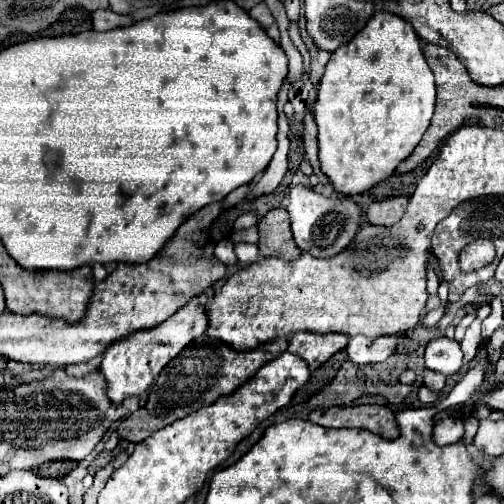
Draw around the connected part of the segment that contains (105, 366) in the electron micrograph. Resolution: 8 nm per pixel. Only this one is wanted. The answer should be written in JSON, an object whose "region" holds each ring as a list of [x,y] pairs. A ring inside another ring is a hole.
{"region":[[[206,292],[200,296],[194,296],[188,304],[184,304],[176,314],[172,314],[162,324],[148,328],[148,330],[132,332],[128,336],[124,336],[122,340],[116,340],[114,344],[108,346],[108,350],[104,352],[100,370],[106,376],[108,396],[112,398],[112,402],[120,404],[124,400],[124,396],[142,394],[156,380],[156,376],[162,372],[162,368],[174,356],[180,354],[182,348],[186,348],[192,340],[196,340],[196,336],[202,336],[206,332],[206,328],[208,328],[206,302],[208,302]]]}

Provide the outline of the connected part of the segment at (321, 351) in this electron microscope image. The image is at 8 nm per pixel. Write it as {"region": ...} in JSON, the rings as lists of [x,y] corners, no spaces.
{"region":[[[296,332],[290,338],[288,350],[294,352],[296,356],[300,356],[302,360],[306,360],[308,366],[314,370],[320,364],[324,364],[332,354],[346,348],[348,340],[350,338],[346,334],[338,334],[338,332],[330,332],[330,334]]]}

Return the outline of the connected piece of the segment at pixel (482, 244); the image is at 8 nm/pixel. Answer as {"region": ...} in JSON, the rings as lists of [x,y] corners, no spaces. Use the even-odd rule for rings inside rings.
{"region":[[[474,240],[470,244],[466,244],[462,250],[460,250],[460,268],[462,272],[474,272],[476,268],[482,268],[482,266],[488,266],[494,262],[494,244],[490,240]]]}

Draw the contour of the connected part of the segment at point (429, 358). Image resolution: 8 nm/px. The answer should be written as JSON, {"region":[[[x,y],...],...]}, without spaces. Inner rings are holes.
{"region":[[[436,338],[426,346],[426,366],[446,376],[456,374],[462,368],[462,346],[454,338]]]}

